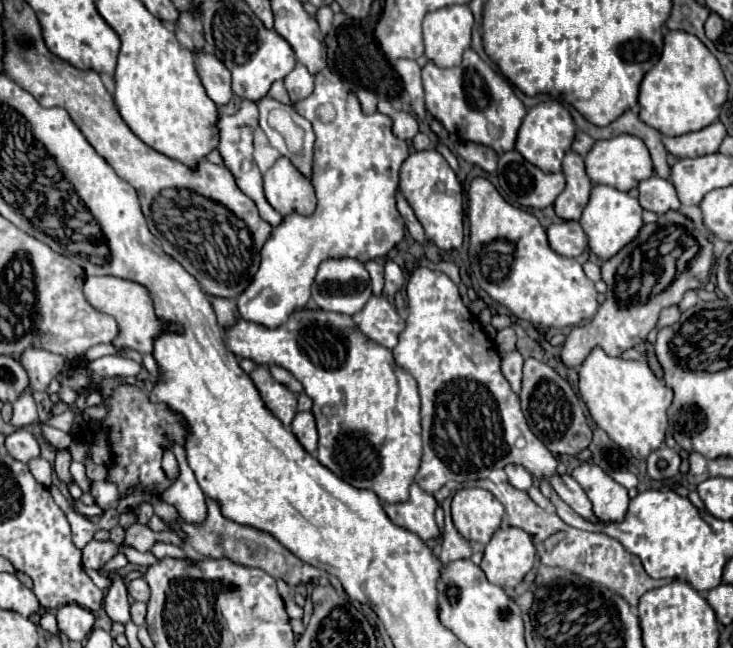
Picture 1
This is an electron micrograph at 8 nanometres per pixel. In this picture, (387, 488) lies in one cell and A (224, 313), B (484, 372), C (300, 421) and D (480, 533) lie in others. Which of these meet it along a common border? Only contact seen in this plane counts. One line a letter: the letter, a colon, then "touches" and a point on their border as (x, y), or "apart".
A: touches (230, 323)
B: touches (420, 408)
C: touches (317, 431)
D: apart

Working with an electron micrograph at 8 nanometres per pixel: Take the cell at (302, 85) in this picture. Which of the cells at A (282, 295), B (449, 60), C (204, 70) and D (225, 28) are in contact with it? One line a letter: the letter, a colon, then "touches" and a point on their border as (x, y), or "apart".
A: touches (309, 95)
B: apart
C: apart
D: touches (289, 71)

